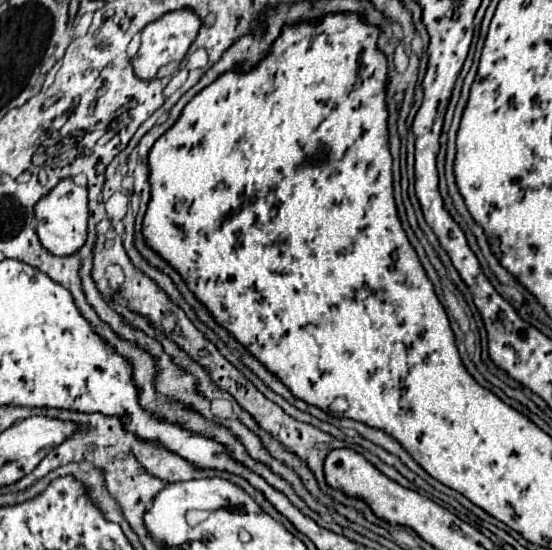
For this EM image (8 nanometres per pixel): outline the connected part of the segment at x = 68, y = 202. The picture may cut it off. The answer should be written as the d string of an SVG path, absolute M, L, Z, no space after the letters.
M63 179L63 183L59 183L55 191L43 197L35 207L35 219L39 223L37 235L43 247L59 257L77 253L87 241L87 217L87 189L75 185L71 179Z

